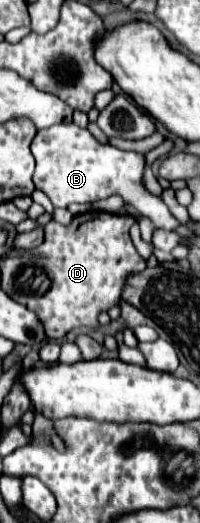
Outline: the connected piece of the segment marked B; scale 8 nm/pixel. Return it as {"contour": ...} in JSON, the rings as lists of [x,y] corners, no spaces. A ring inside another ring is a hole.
{"contour":[[[54,124],[38,130],[30,148],[36,158],[34,186],[42,190],[56,208],[66,208],[74,202],[96,202],[118,194],[124,202],[148,216],[156,228],[174,230],[180,226],[180,222],[168,212],[166,204],[142,186],[144,158],[140,154],[120,150],[112,144],[100,144],[88,130],[82,130],[76,124]]]}

